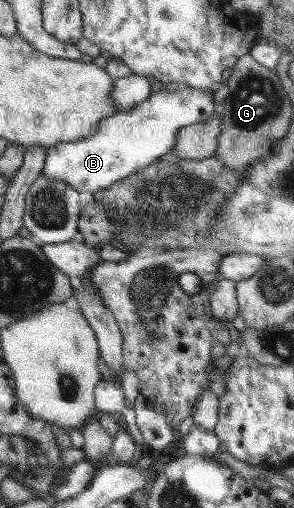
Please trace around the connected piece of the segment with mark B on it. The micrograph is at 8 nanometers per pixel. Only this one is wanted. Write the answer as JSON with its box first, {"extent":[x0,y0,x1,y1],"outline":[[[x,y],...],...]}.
{"extent":[40,85,220,196],"outline":[[[186,85],[178,87],[177,91],[174,92],[169,92],[165,88],[154,92],[149,95],[147,100],[140,102],[135,107],[120,113],[115,112],[113,116],[101,120],[95,134],[70,143],[61,142],[49,149],[47,151],[48,159],[45,162],[44,169],[40,172],[40,176],[63,180],[65,184],[72,185],[83,196],[93,195],[118,180],[132,175],[133,172],[145,168],[147,164],[161,159],[164,154],[174,148],[175,137],[180,128],[185,125],[200,123],[216,111],[220,111],[216,109],[213,103],[213,95],[213,90],[201,90]]]}

